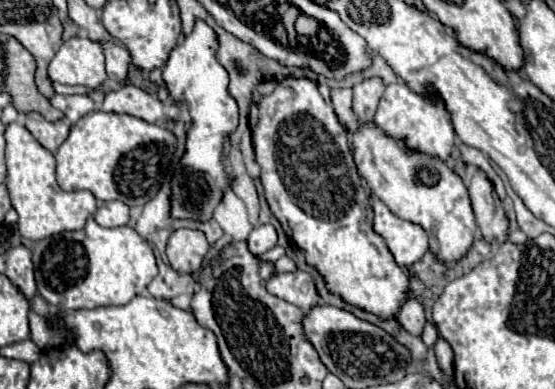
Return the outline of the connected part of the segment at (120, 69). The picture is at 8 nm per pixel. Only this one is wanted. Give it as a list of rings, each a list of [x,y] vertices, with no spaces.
[[[97,40],[99,44],[103,44],[103,52],[105,52],[105,68],[107,68],[107,76],[121,82],[127,76],[127,66],[129,66],[129,52],[123,46],[117,46],[109,40]]]

